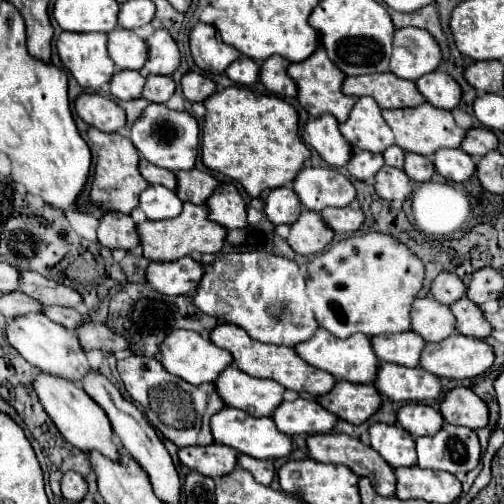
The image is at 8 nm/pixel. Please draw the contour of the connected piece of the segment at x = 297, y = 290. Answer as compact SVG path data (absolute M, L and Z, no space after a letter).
M264 251L230 253L214 261L196 289L194 303L204 313L246 329L250 337L262 343L296 347L308 341L318 329L300 267L286 257Z

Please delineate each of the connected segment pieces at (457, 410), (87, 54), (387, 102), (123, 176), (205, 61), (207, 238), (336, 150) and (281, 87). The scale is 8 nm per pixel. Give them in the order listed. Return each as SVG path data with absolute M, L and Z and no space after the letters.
M456 387L446 393L440 413L450 425L464 425L468 429L482 429L488 425L488 405L466 387Z
M64 31L56 41L56 49L62 65L82 87L100 89L116 73L116 65L108 55L106 43L106 33Z
M394 73L346 77L346 81L342 85L342 91L346 95L354 95L354 97L370 95L378 101L380 109L416 107L416 105L426 103L424 95L418 91L414 81L400 79Z
M90 127L88 137L94 145L100 145L98 149L98 161L96 161L96 171L94 171L94 181L92 181L92 193L90 197L100 203L106 211L120 211L120 213L130 213L138 205L140 193L148 187L146 179L138 171L138 161L140 155L136 147L132 145L130 139L120 137L120 133L104 133L100 129Z
M198 23L190 33L190 51L194 63L208 73L222 73L230 63L240 57L240 51L226 45L220 33L210 23Z
M184 203L184 209L178 217L166 219L166 221L144 221L138 225L138 233L142 237L142 247L144 247L144 257L150 261L176 261L186 255L196 255L196 253L220 253L226 241L228 231L220 227L218 223L208 219L210 209L206 205L194 205L194 203Z
M334 115L310 119L304 127L302 139L306 145L314 147L328 165L344 167L352 157L352 147L340 133L340 125Z
M272 55L272 59L266 59L262 63L260 81L272 93L278 93L282 97L296 97L298 95L298 87L286 73L288 65L290 65L288 59L284 59L280 55Z

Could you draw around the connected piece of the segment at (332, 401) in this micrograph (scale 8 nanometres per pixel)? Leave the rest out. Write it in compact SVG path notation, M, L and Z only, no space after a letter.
M338 381L330 393L314 399L340 419L354 425L370 419L382 405L382 395L374 385L356 385L348 381Z

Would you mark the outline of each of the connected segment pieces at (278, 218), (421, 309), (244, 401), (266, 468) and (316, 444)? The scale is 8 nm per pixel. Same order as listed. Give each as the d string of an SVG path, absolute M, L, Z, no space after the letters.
M278 187L270 191L264 213L274 225L294 223L302 213L302 203L292 187Z
M432 297L416 299L412 303L412 329L428 343L442 341L456 331L456 317L452 317L448 305L438 303Z
M236 365L226 367L214 385L228 407L242 409L254 417L272 415L284 401L286 391L280 383L246 375Z
M238 455L238 465L250 471L260 483L270 485L270 481L274 479L274 465L270 459L252 459L250 455Z
M322 433L322 435L310 435L308 437L308 451L310 457L320 463L334 463L334 465L346 465L350 467L358 477L368 477L372 481L372 487L382 497L392 497L396 493L396 477L394 469L384 463L384 459L370 447L364 445L360 439L354 439L344 433Z

